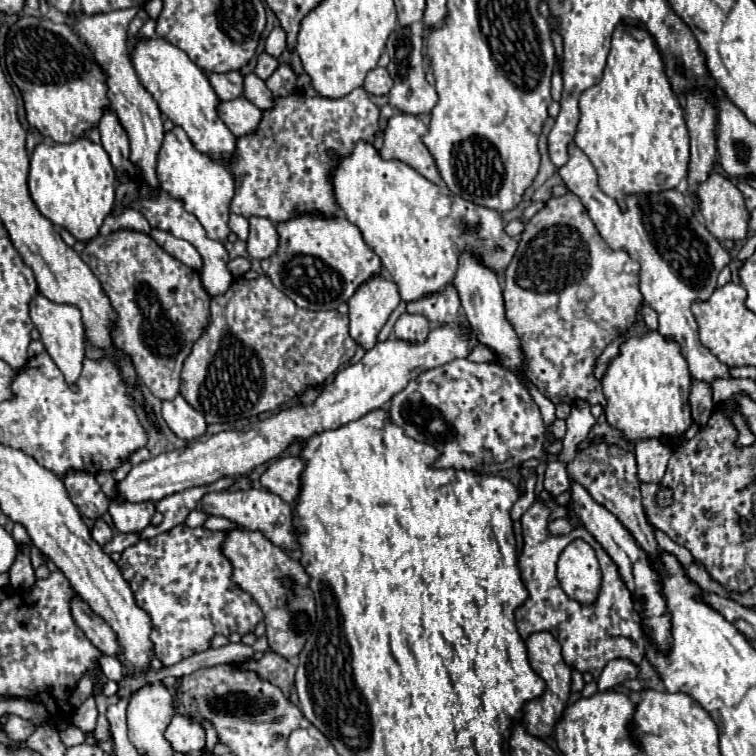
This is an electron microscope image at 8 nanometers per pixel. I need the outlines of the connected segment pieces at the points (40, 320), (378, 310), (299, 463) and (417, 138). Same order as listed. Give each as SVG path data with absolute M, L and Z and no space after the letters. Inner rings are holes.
M37 294L31 302L31 320L41 334L41 342L45 344L47 354L53 358L53 362L63 372L67 384L75 390L79 374L83 370L83 360L85 360L85 330L83 330L79 308L69 306L69 304L55 304L47 300L45 296Z
M385 276L367 280L349 304L349 334L365 350L377 344L377 334L389 320L391 312L399 306L397 284Z
M293 456L279 458L261 476L261 484L273 494L281 496L285 502L293 504L299 498L303 468L305 468L305 462L301 458L293 458Z
M397 114L387 122L385 142L379 154L383 160L401 160L407 166L415 168L427 180L443 184L431 152L421 142L423 134L427 134L427 126L419 116Z

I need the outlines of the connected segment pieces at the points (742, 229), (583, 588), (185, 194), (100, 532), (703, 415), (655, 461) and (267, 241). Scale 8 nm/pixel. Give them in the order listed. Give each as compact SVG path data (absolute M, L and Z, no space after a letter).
M711 174L697 190L697 202L707 230L717 240L745 240L749 212L737 186L719 174Z
M571 542L559 556L557 578L565 594L581 604L591 604L601 586L597 556L587 542Z
M179 126L165 134L157 158L157 176L161 180L163 190L169 192L171 198L179 198L179 202L183 202L183 208L201 222L211 240L227 240L227 236L231 234L229 204L235 194L235 182L231 178L231 172L225 166L221 166L221 162L215 162L207 154L195 150L191 140Z
M97 520L95 526L93 526L93 530L91 530L91 536L93 536L93 540L95 540L99 546L103 546L105 542L109 542L109 540L113 538L113 530L111 530L103 520Z
M693 380L691 386L691 412L693 412L693 420L699 428L707 426L711 414L713 414L713 392L711 386L707 382L697 382Z
M643 440L635 448L637 474L641 482L661 483L669 462L669 450L657 440Z
M249 218L249 240L247 240L247 252L255 260L271 258L275 250L279 248L279 232L275 230L275 224L265 218Z

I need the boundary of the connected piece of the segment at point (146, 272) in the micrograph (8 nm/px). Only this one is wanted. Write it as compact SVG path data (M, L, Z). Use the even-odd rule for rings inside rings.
M117 230L109 236L93 238L83 254L83 262L101 280L105 294L119 314L113 340L125 350L141 382L161 400L179 394L179 374L191 354L191 346L209 324L211 296L205 292L199 272L167 254L149 234Z

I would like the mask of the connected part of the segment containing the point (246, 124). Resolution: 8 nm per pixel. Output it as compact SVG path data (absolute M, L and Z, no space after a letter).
M237 98L231 102L221 102L219 104L219 116L227 124L227 128L241 138L243 134L251 134L255 126L259 126L259 118L263 118L263 112L247 102L247 98Z

